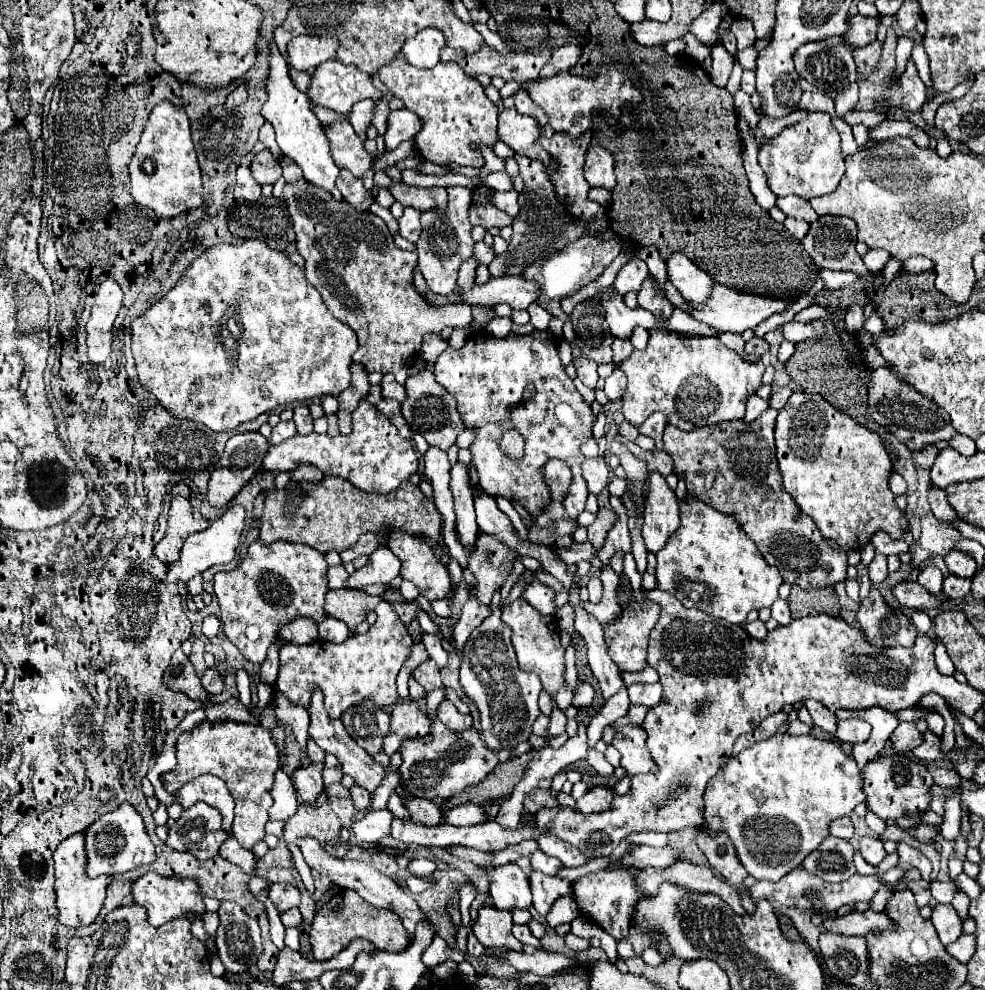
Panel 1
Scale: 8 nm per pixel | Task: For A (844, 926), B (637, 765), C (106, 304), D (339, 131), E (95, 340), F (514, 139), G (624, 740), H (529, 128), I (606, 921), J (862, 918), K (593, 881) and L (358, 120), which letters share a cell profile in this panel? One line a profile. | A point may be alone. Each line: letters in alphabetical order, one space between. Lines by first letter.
A J
B G
C E
D
F H
I K
L

